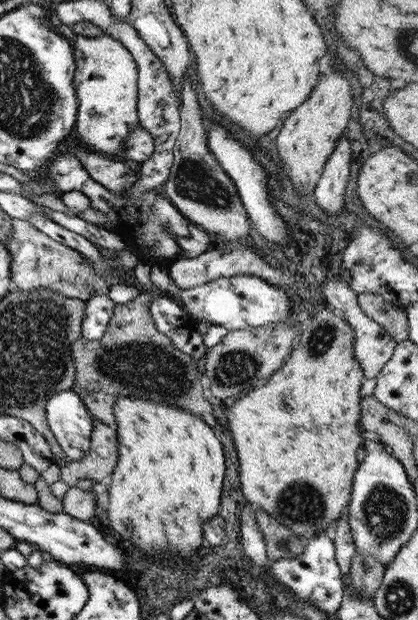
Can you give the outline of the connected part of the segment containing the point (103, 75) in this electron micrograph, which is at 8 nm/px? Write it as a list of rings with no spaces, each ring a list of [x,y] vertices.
[[[75,35],[72,55],[76,69],[72,83],[76,92],[77,112],[73,135],[95,153],[127,162],[122,156],[124,138],[138,125],[137,65],[132,54],[119,42],[103,37]]]

